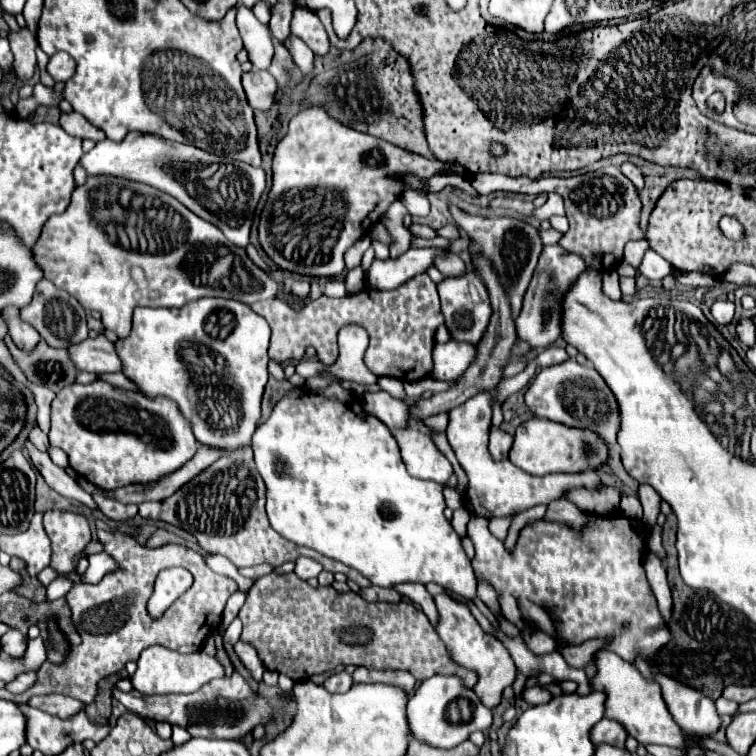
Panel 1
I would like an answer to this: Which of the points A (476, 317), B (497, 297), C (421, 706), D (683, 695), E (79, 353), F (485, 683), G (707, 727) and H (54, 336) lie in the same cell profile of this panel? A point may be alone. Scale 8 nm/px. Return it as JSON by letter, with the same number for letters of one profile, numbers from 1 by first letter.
{"A":1,"B":2,"C":3,"D":4,"E":5,"F":6,"G":4,"H":7}

